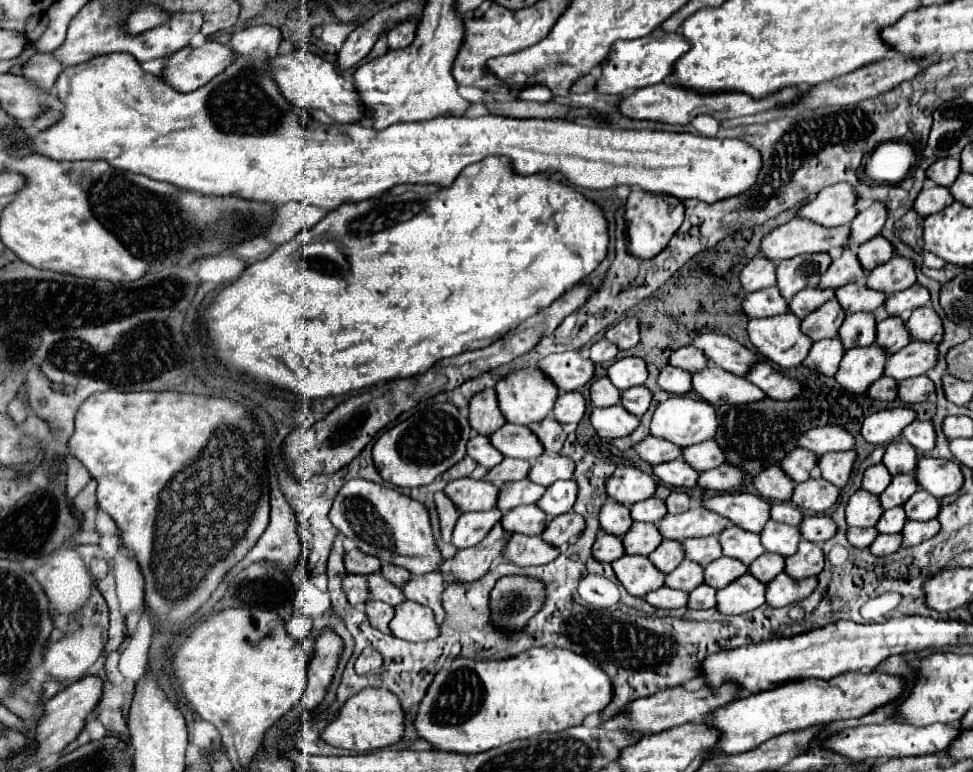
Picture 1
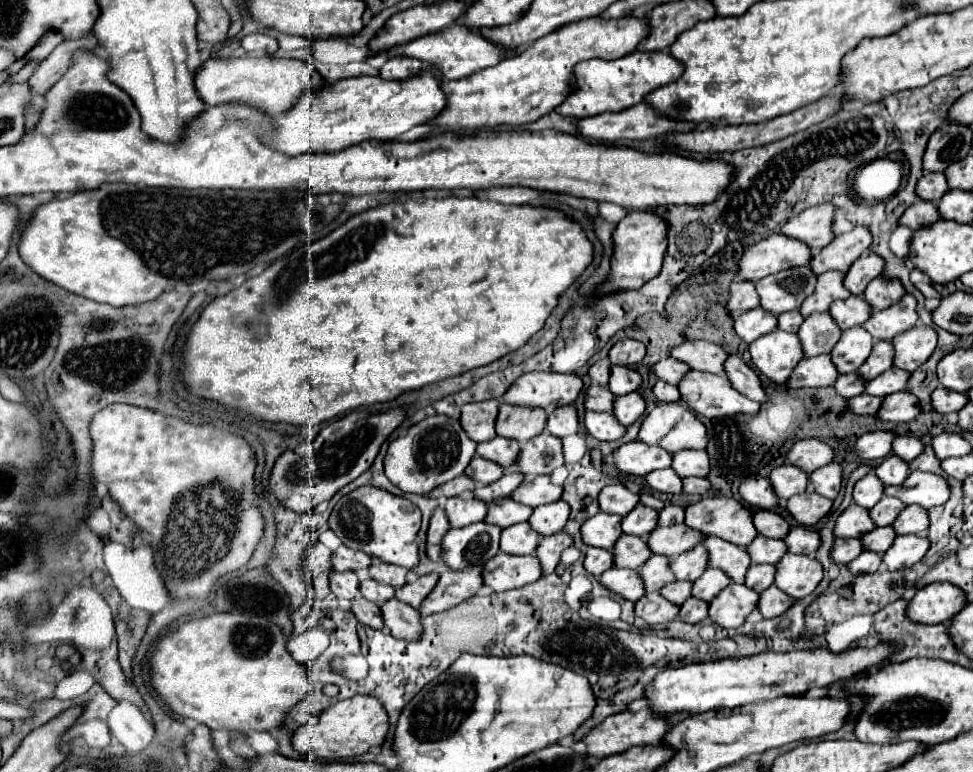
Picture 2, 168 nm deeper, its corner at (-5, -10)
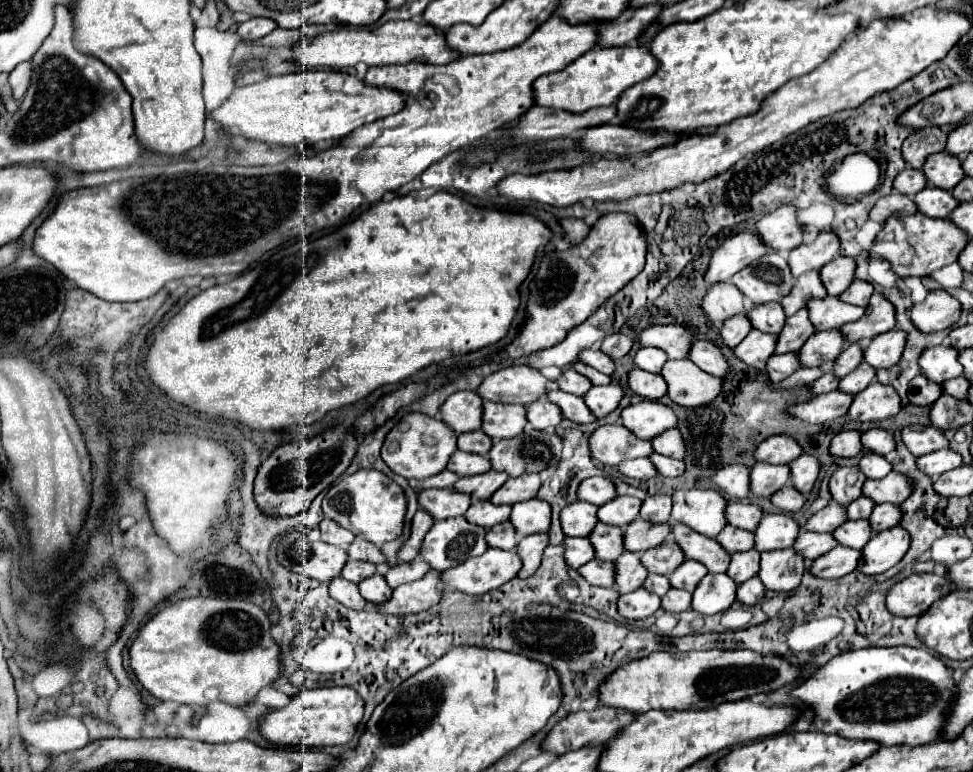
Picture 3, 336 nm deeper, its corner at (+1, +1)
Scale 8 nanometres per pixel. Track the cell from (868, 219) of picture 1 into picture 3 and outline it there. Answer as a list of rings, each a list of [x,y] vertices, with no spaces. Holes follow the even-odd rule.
[[[821,232],[813,242],[805,242],[789,252],[789,266],[793,276],[809,270],[819,270],[821,264],[833,260],[841,250],[841,240],[835,232]]]

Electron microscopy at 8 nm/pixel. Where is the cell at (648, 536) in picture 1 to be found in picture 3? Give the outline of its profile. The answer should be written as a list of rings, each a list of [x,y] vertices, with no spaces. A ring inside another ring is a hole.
[[[597,524],[597,528],[591,532],[589,536],[593,548],[595,548],[595,556],[599,560],[611,560],[615,562],[617,556],[623,554],[625,546],[623,546],[623,530],[621,528],[613,528],[609,524]]]

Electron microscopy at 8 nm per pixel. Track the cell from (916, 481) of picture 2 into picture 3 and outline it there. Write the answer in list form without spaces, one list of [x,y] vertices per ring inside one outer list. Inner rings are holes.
[[[889,472],[881,480],[865,480],[863,494],[875,500],[877,504],[891,502],[891,504],[903,504],[911,492],[913,492],[913,480],[907,474],[901,472]]]

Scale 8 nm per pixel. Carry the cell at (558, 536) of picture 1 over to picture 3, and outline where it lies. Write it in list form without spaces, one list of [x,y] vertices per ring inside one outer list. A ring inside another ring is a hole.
[[[545,532],[529,534],[529,536],[519,540],[517,554],[523,560],[523,568],[519,570],[521,578],[535,574],[535,570],[541,566],[541,556],[543,556],[543,550],[547,548],[547,544],[549,544],[549,536]]]

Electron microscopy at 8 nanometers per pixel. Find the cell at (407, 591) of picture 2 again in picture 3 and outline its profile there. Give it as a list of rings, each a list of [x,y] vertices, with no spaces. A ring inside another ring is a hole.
[[[413,560],[413,562],[393,566],[387,572],[385,580],[391,588],[397,588],[399,584],[407,584],[407,582],[415,582],[415,580],[423,578],[427,572],[429,572],[429,564],[425,564],[423,560]]]

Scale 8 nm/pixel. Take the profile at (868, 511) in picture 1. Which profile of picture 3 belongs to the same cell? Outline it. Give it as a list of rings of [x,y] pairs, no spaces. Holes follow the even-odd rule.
[[[831,502],[829,506],[825,506],[823,510],[819,510],[817,514],[813,514],[807,520],[805,530],[809,530],[809,532],[835,532],[835,528],[841,524],[845,524],[845,506]]]

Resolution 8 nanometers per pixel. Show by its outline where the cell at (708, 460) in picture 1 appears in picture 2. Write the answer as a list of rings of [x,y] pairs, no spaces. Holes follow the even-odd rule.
[[[683,449],[673,453],[671,467],[679,477],[705,477],[709,473],[709,457],[703,449]]]

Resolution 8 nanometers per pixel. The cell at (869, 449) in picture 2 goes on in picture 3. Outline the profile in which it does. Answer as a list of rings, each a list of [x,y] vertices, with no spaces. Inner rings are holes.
[[[845,430],[839,432],[833,440],[831,440],[831,454],[839,456],[839,458],[851,458],[863,452],[861,448],[861,432],[857,430]]]

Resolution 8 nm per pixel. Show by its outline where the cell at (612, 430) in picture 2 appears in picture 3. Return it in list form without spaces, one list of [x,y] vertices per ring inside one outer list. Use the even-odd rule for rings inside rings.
[[[549,390],[547,398],[551,402],[555,402],[561,408],[563,416],[573,420],[575,424],[597,422],[597,418],[593,416],[593,412],[589,412],[589,406],[585,404],[585,400],[581,396],[573,396],[573,394],[567,394],[567,392],[561,392],[561,390]]]

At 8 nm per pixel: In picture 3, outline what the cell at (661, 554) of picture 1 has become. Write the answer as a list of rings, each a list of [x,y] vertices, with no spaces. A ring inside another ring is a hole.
[[[623,552],[617,562],[615,562],[615,568],[617,568],[617,576],[615,576],[615,582],[619,586],[619,592],[621,594],[627,594],[627,592],[633,592],[637,590],[639,586],[643,586],[645,578],[649,572],[645,572],[645,568],[641,568],[641,558],[639,558],[639,552]]]

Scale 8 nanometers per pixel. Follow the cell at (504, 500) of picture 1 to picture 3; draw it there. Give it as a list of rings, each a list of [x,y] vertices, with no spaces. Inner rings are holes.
[[[473,500],[473,504],[465,512],[465,518],[473,524],[481,524],[485,528],[491,528],[495,524],[509,520],[509,512],[511,512],[509,504],[495,506],[491,500]]]

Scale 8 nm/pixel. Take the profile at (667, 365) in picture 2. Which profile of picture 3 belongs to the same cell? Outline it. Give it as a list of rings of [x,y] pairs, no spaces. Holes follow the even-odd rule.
[[[639,348],[637,356],[635,356],[635,364],[641,370],[653,372],[653,374],[661,372],[665,360],[667,360],[667,356],[665,356],[665,352],[661,352],[661,348]]]

